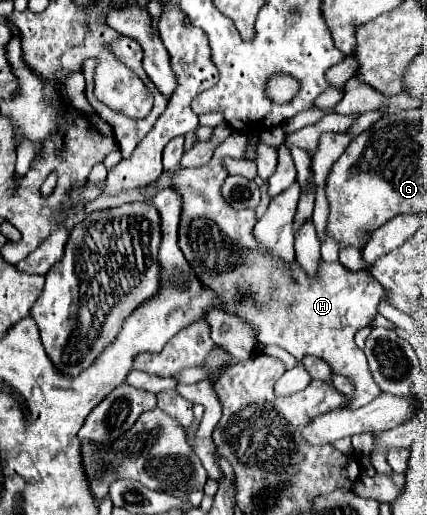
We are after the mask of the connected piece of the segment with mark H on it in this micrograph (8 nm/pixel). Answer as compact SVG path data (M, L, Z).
M234 131L216 149L208 165L174 171L174 185L170 189L176 189L182 201L178 245L196 277L228 301L224 311L246 317L254 327L258 327L258 339L262 345L278 345L298 361L306 355L324 359L334 373L348 377L352 387L356 387L346 409L358 409L378 397L380 389L370 377L364 351L360 351L354 343L354 333L374 319L376 307L384 299L384 289L370 275L370 271L354 273L344 269L340 263L324 261L318 277L310 283L296 263L286 275L276 269L276 259L258 251L258 243L252 237L252 229L256 225L254 209L232 209L226 205L220 191L224 179L228 177L220 165L220 157L228 155L242 159L244 145L246 135Z

